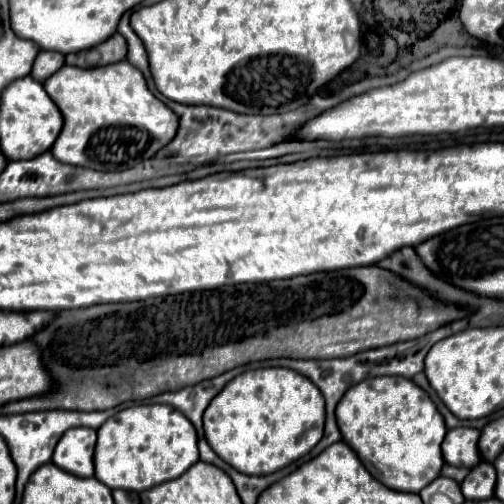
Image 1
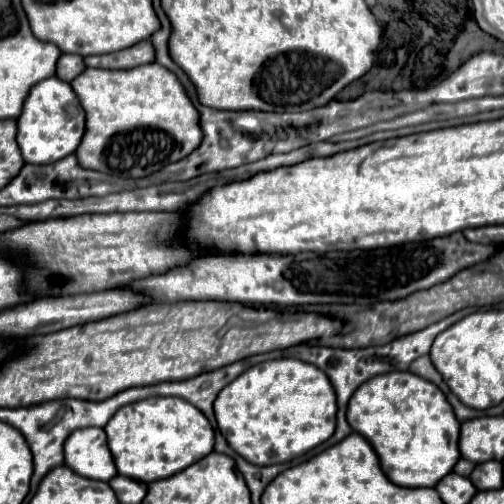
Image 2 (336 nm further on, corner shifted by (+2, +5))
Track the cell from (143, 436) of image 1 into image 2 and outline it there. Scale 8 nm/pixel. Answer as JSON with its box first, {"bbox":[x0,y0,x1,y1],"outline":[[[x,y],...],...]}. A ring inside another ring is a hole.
{"bbox":[105,396,215,482],"outline":[[[155,396],[123,406],[105,426],[109,450],[115,458],[117,472],[139,482],[155,482],[173,476],[193,462],[213,452],[215,432],[209,420],[183,398]]]}

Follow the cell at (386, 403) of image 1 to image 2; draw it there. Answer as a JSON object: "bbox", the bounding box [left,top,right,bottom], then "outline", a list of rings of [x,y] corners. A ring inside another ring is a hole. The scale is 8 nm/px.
{"bbox":[347,372,459,488],"outline":[[[389,372],[367,380],[349,400],[347,422],[369,440],[381,460],[387,478],[397,486],[433,488],[447,476],[459,454],[459,428],[445,394],[429,380],[413,372]]]}

